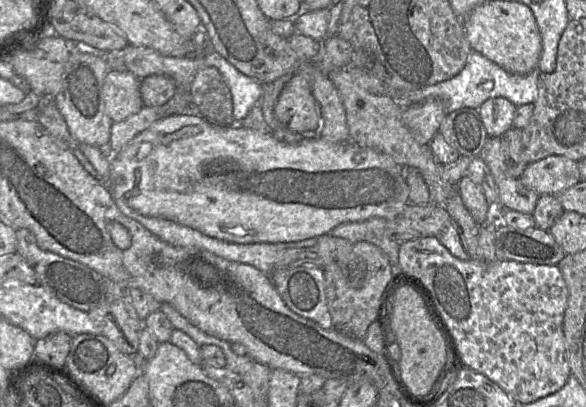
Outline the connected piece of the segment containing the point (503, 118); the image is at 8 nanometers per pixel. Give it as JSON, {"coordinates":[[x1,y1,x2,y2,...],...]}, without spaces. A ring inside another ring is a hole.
{"coordinates":[[504,97,487,99,479,108,479,114,490,137,500,136,513,128,517,106]]}

